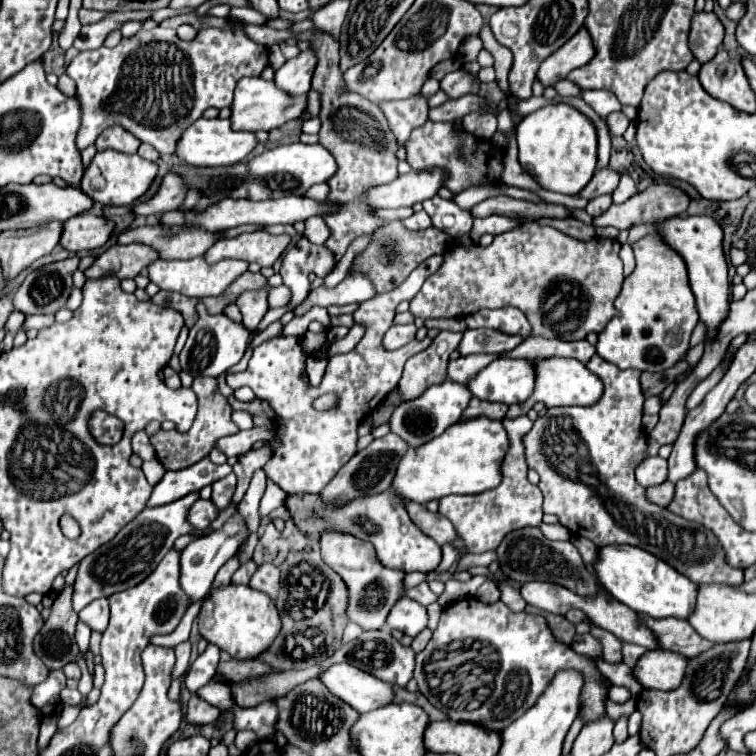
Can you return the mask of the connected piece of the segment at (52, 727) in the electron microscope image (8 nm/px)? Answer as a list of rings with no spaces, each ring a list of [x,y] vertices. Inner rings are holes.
[[[49,714],[47,718],[43,718],[43,722],[41,722],[41,734],[39,734],[39,750],[43,750],[45,748],[45,744],[49,744],[49,740],[51,740],[51,736],[55,734],[55,730],[57,730],[57,716],[55,714]]]

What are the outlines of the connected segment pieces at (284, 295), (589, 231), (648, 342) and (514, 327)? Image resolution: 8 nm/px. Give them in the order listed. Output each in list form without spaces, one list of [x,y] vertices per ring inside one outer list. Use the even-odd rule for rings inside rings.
[[[277,286],[269,290],[269,306],[271,308],[281,308],[289,302],[289,288],[287,286]]]
[[[543,218],[543,220],[539,220],[539,224],[555,226],[563,234],[567,234],[571,238],[577,238],[577,240],[583,240],[583,242],[595,238],[595,228],[589,226],[589,224],[583,224],[583,222],[575,220],[575,218],[569,218],[569,220],[549,220],[549,218]]]
[[[655,232],[647,234],[645,238],[637,240],[633,244],[635,252],[635,270],[625,278],[623,290],[619,292],[615,300],[615,318],[605,326],[603,332],[599,332],[597,340],[597,354],[611,364],[617,364],[621,370],[625,368],[637,368],[637,370],[647,370],[647,372],[663,372],[671,368],[677,360],[681,360],[689,348],[689,338],[691,332],[699,320],[697,310],[695,310],[695,296],[689,288],[687,280],[687,268],[683,258],[673,252]]]
[[[499,308],[499,310],[479,310],[465,318],[467,328],[493,328],[505,334],[517,334],[521,338],[531,336],[531,324],[519,308]]]

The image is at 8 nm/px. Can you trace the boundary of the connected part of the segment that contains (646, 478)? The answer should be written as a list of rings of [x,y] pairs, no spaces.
[[[653,456],[653,458],[645,458],[637,468],[635,468],[635,476],[637,482],[641,486],[653,486],[653,484],[661,484],[667,480],[667,460]]]

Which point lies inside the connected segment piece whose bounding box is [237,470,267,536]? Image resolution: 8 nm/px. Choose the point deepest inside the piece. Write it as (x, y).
(249, 508)

